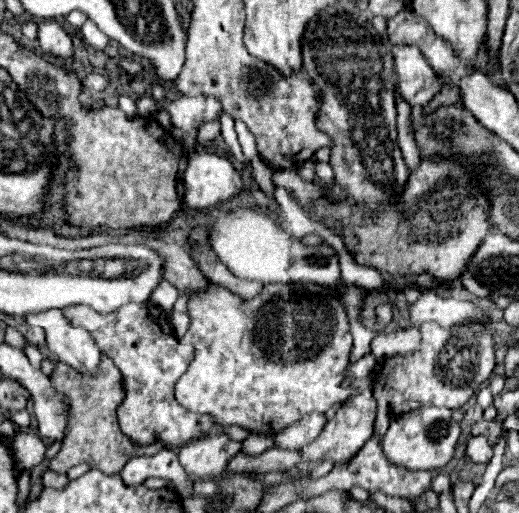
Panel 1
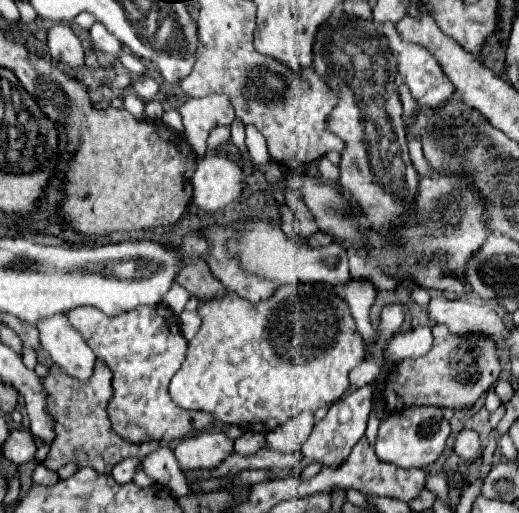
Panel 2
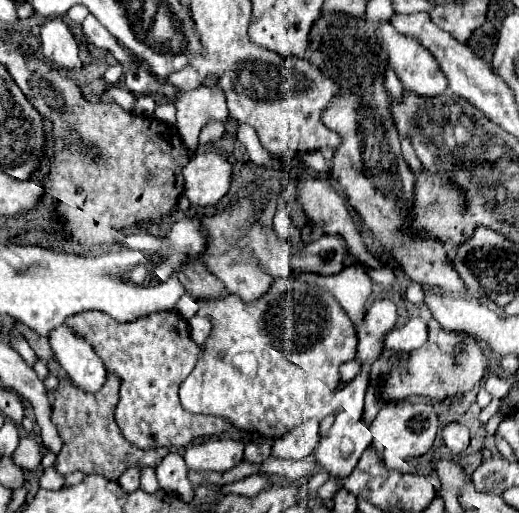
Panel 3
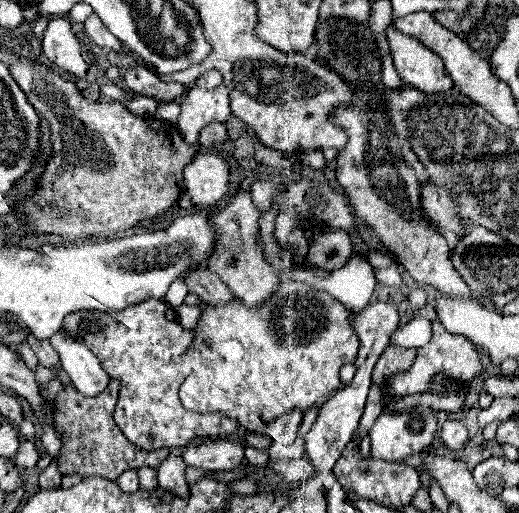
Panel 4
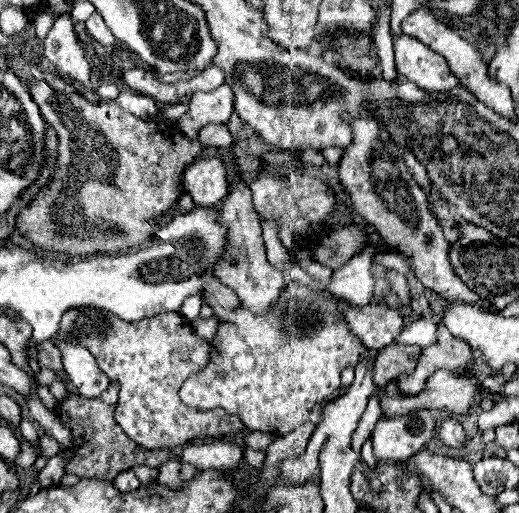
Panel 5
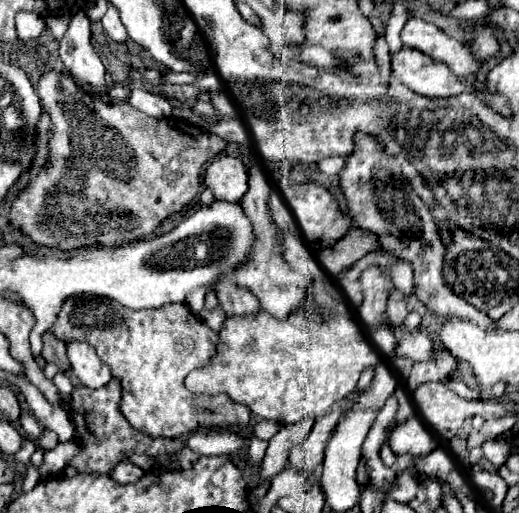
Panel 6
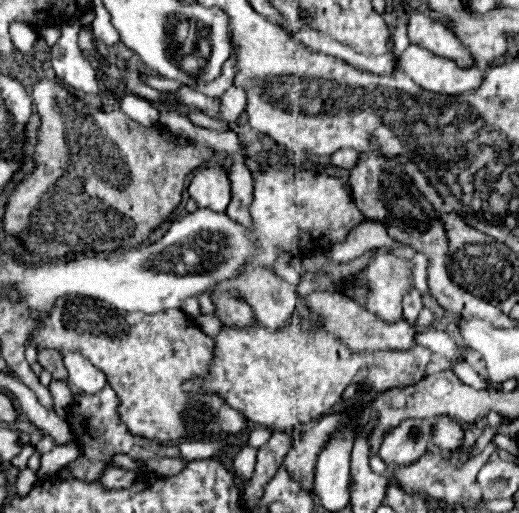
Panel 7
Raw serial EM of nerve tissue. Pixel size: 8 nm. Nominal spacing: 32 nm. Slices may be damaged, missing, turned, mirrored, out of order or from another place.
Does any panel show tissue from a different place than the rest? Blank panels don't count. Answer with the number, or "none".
none

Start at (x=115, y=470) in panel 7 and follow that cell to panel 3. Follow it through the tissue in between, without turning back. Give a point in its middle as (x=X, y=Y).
(x=131, y=480)

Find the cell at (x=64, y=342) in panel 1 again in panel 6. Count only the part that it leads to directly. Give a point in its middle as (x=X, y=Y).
(x=91, y=371)

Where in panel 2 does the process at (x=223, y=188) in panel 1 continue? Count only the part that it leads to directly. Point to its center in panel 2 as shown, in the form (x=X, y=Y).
(x=217, y=182)

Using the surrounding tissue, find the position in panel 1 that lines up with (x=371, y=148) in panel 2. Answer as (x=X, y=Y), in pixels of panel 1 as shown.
(x=363, y=146)

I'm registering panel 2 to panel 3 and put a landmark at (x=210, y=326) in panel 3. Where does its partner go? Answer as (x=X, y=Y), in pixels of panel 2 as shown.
(x=202, y=320)

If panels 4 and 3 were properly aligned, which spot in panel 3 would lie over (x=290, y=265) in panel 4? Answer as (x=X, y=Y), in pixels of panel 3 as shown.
(x=289, y=265)

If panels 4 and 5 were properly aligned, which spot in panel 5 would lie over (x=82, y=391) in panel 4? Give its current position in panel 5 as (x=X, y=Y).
(x=80, y=391)

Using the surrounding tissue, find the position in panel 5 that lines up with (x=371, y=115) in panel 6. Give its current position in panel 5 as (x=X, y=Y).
(x=374, y=104)

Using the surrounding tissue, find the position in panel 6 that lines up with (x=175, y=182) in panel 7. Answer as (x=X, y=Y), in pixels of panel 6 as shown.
(x=190, y=173)

